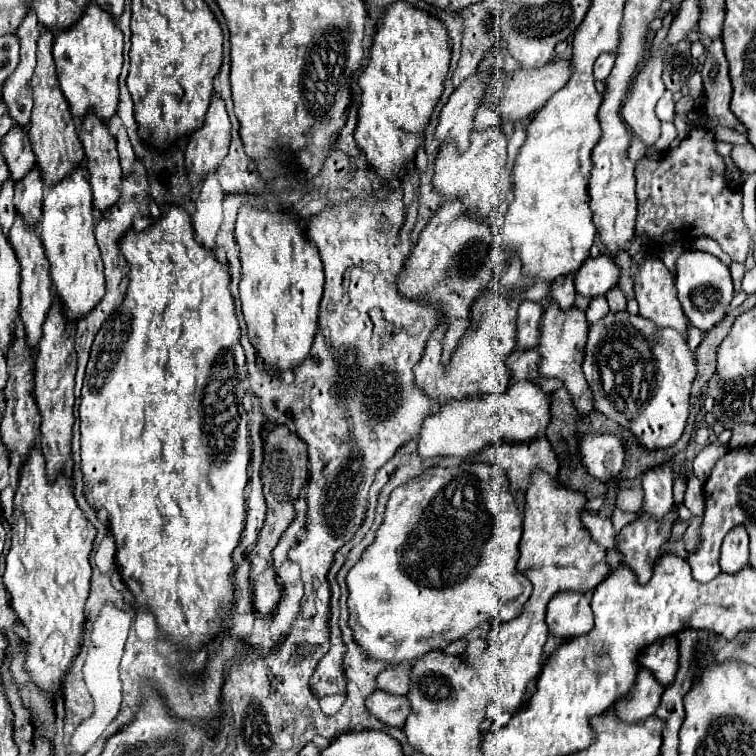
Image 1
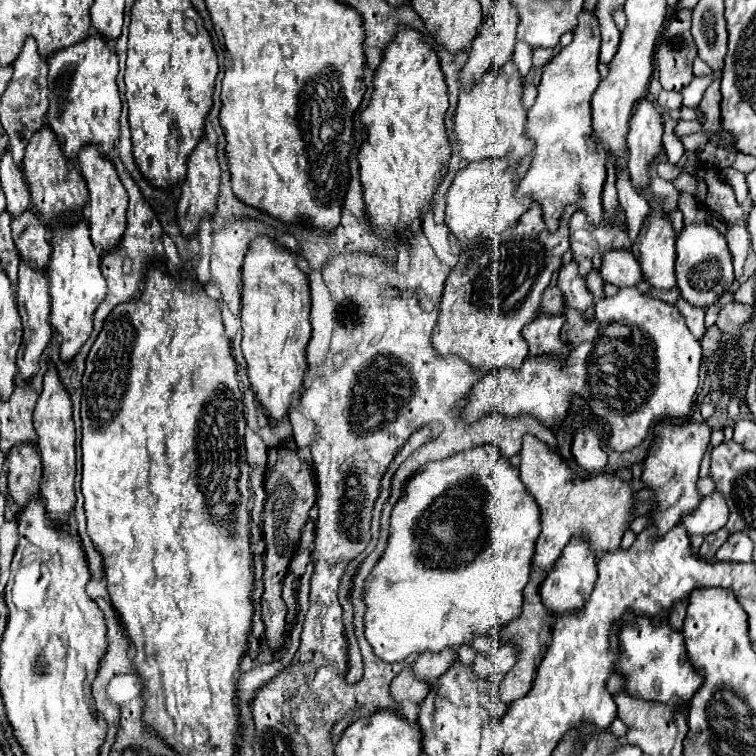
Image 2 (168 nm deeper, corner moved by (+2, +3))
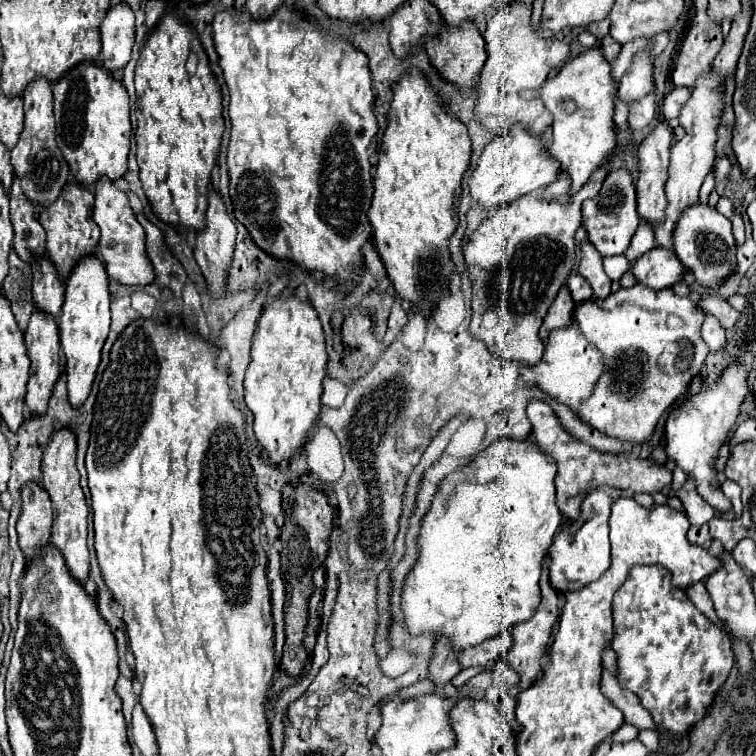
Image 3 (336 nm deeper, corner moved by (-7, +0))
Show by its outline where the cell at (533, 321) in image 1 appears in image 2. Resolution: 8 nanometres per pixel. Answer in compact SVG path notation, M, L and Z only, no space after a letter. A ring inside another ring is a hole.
M550 285L546 291L544 291L544 297L540 301L540 313L548 313L548 315L560 315L564 311L564 299L562 299L562 293L558 287Z

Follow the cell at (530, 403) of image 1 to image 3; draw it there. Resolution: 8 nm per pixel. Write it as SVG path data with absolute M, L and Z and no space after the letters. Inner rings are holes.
M645 284L621 288L603 300L603 308L617 310L613 320L571 320L569 328L549 334L541 362L523 368L523 380L537 384L563 404L569 404L589 426L607 436L631 442L645 442L663 412L687 392L691 378L699 372L709 352L701 338L705 314L689 296L677 296L671 288L653 290Z

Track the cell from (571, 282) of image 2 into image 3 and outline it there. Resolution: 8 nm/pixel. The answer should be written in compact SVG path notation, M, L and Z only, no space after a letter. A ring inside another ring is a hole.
M585 238L581 242L581 260L579 260L579 274L583 278L589 280L589 284L593 286L593 298L595 300L605 300L609 296L609 288L611 288L611 278L605 274L603 270L603 260L601 254L593 248L593 244L589 244L589 240Z

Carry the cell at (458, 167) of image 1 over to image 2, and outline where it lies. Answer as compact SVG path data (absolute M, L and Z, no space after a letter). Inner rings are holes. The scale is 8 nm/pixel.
M512 61L500 69L490 69L472 91L460 93L460 101L454 113L454 133L460 145L458 153L462 167L488 157L506 159L508 153L512 153L512 167L518 167L520 161L532 151L532 141L524 141L522 137L526 113L520 105L520 95L522 83Z

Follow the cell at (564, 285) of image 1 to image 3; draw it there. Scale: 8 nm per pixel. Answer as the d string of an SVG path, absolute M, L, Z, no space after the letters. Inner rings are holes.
M629 168L611 170L597 198L583 202L583 222L587 224L589 240L595 244L601 256L623 254L629 248L631 238L641 222L637 214L637 202L635 202L635 184L633 184L633 176Z

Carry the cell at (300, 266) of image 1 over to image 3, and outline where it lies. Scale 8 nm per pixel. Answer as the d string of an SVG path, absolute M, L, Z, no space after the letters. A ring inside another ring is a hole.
M295 296L271 300L257 322L257 332L251 348L251 364L245 374L245 404L253 414L253 432L257 444L273 466L279 466L283 460L291 460L307 442L307 434L321 412L321 384L327 376L327 360L329 356L325 350L323 328L315 308Z

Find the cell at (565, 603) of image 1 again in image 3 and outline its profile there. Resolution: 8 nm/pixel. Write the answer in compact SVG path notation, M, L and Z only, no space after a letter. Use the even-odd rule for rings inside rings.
M601 486L595 488L585 496L581 502L581 514L577 520L571 524L563 526L551 548L549 548L549 574L551 574L551 584L559 592L571 592L587 586L589 582L597 580L607 568L609 568L609 516L611 516L611 504L623 496L619 488L613 486Z

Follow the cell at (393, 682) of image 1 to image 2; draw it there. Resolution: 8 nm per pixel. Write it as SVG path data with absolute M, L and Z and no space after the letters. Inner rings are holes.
M450 647L442 649L440 653L420 653L410 669L418 679L432 683L452 665L454 659L456 659L456 651Z

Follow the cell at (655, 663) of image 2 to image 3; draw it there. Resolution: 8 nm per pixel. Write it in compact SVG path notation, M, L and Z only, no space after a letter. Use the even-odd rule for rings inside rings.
M659 564L633 568L633 572L629 572L629 580L625 580L625 584L617 590L615 600L613 600L613 642L611 642L611 646L613 646L615 654L617 654L617 678L619 678L619 684L639 696L643 708L653 716L653 722L657 724L657 728L665 730L669 742L679 742L699 720L705 718L707 708L711 706L717 690L725 684L725 680L727 680L727 676L729 676L729 672L733 668L733 648L729 648L729 636L725 636L725 632L721 628L717 628L701 610L695 608L695 604L687 598L683 588L673 588L671 572L661 568Z

